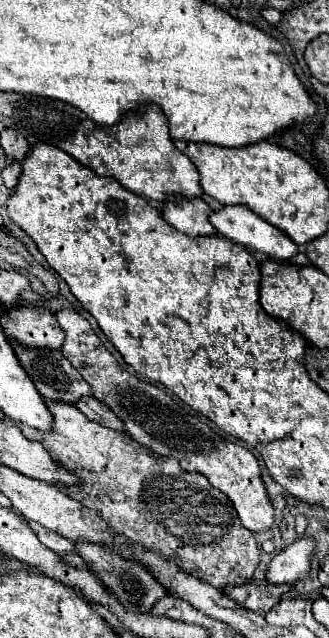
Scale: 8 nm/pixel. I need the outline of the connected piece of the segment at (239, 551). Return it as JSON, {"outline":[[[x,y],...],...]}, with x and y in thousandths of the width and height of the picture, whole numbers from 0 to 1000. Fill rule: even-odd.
{"outline":[[[146,627],[140,639],[158,649],[152,677],[91,671],[67,661],[49,661],[49,668],[79,687],[128,693],[128,699],[152,705],[164,721],[188,724],[201,734],[225,737],[225,743],[249,749],[249,759],[201,765],[201,771],[213,771],[213,781],[249,787],[249,793],[261,796],[298,799],[298,806],[310,806],[310,812],[322,812],[322,818],[334,818],[334,824],[347,824],[347,831],[359,831],[365,837],[383,837],[419,853],[438,853],[444,859],[535,878],[541,887],[578,893],[590,903],[638,912],[669,925],[766,909],[766,900],[790,881],[790,859],[772,846],[772,837],[736,824],[687,774],[644,765],[620,746],[553,737],[529,718],[474,715],[462,712],[462,705],[444,705],[444,699],[407,693],[407,687],[383,683],[377,677],[280,661],[231,636]]]}

